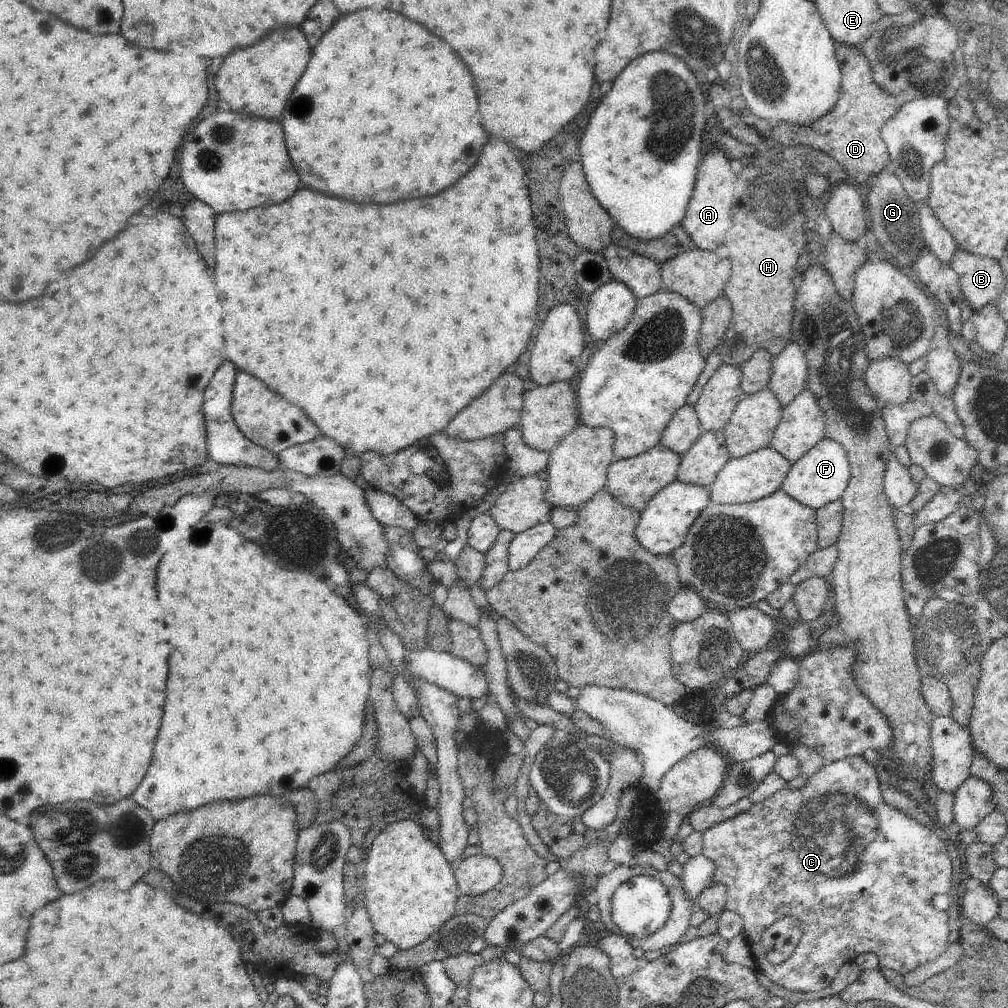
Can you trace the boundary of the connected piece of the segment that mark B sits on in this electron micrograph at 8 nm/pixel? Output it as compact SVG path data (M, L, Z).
M958 249L951 262L952 270L958 275L962 299L965 299L974 313L988 303L997 303L1004 292L1007 278L995 258L983 257Z

